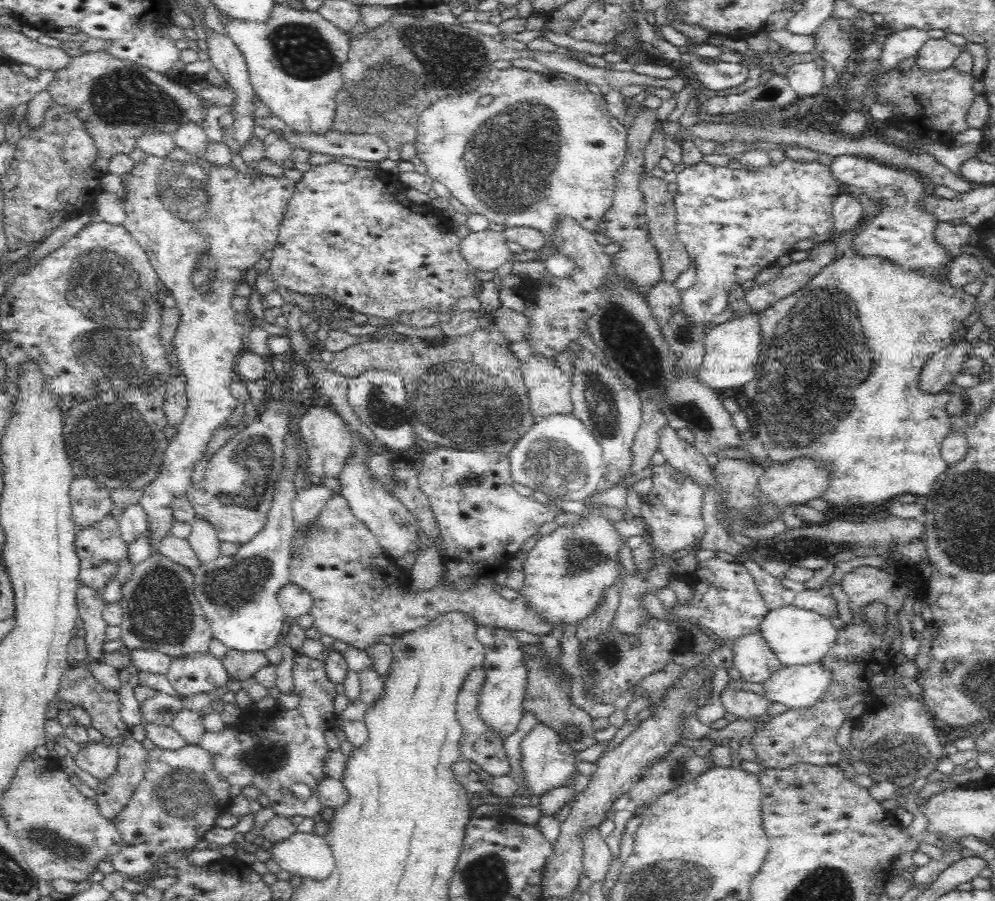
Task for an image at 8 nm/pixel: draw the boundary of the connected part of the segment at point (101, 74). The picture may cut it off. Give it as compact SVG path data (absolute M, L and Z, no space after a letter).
M91 51L71 57L70 64L56 71L45 89L50 93L53 104L65 106L82 122L98 156L106 160L116 154L130 154L142 134L173 135L188 122L202 126L206 120L202 99L185 84L178 85L164 75L130 61L117 60L106 52Z

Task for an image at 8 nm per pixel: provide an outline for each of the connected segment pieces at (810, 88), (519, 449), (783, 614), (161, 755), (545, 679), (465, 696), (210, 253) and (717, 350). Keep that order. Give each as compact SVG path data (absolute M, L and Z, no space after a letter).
M815 61L794 64L786 71L786 75L798 97L817 95L824 86L823 66L816 64Z
M573 412L536 419L508 458L513 482L556 499L581 501L602 479L602 447Z
M794 603L768 611L762 621L760 633L782 666L820 662L826 653L833 648L837 638L837 629L829 618L816 611L802 609Z
M187 745L179 750L163 750L156 747L148 751L142 780L127 800L123 810L112 820L123 840L118 854L115 854L111 860L116 872L125 878L134 879L151 871L154 864L167 853L176 850L189 852L194 849L198 840L204 839L204 834L215 827L220 808L226 812L231 800L231 784L226 779L220 778L214 768L213 756L198 745Z
M556 627L548 634L538 634L538 638L530 638L530 642L518 645L521 652L521 666L525 668L526 692L522 697L522 718L530 714L536 718L537 725L546 725L557 733L571 750L578 752L597 743L593 734L593 719L584 710L574 705L574 674L570 674L570 650L566 650L566 642L562 642L562 633Z
M472 667L469 672L466 682L463 682L463 686L459 690L456 702L456 717L462 727L462 741L459 746L461 758L474 762L490 776L504 776L504 774L510 773L510 762L502 737L498 737L497 733L490 730L490 727L486 727L478 715L478 702L486 674L483 667Z
M175 146L164 158L146 154L143 163L134 162L134 168L122 176L122 184L128 187L124 200L126 212L122 224L126 231L139 243L146 252L158 279L172 291L175 306L180 311L175 338L177 366L185 376L187 409L178 424L177 433L169 439L164 451L156 479L144 489L139 505L147 514L149 540L153 551L159 554L158 544L162 538L170 535L172 528L174 498L186 494L192 487L192 470L210 443L215 431L234 412L237 400L230 393L232 380L237 380L236 356L244 351L243 336L246 317L236 312L231 298L235 295L233 288L246 279L247 269L254 267L263 258L266 251L272 251L279 236L279 227L286 215L287 207L294 194L296 183L287 177L273 177L259 174L252 178L229 166L214 166L203 154L190 154Z
M758 314L734 317L720 326L713 324L704 338L704 356L697 376L702 385L712 390L745 386L755 377L755 367L761 350L761 326Z

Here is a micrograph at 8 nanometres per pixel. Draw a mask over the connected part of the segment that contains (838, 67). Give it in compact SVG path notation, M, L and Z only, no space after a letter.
M830 15L815 30L815 33L814 48L816 52L840 76L853 50L850 44L851 35L844 31L838 22L838 18L833 15Z

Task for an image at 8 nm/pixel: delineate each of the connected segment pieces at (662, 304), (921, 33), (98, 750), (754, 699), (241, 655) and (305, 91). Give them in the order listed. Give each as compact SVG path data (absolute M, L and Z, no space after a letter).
M662 279L660 283L654 284L650 288L647 305L651 316L655 318L655 322L659 324L662 330L662 326L666 325L672 314L678 312L678 308L682 305L681 291Z
M909 28L901 31L894 31L886 36L883 44L882 66L894 68L898 62L918 54L921 46L929 39L925 30Z
M86 742L81 747L75 761L82 771L88 772L99 781L106 780L108 776L112 776L116 772L119 760L116 747L95 742Z
M725 689L721 694L721 700L726 707L726 713L750 722L763 716L770 705L766 697L744 690Z
M228 649L226 658L222 660L229 679L240 681L251 678L269 663L264 652L240 652L232 649Z
M276 4L266 22L246 22L230 18L224 23L224 28L246 61L248 78L255 94L269 108L271 115L277 116L296 133L310 132L319 135L332 131L336 94L342 88L341 67L347 60L350 48L348 33L322 17L318 11L298 10L280 4Z

